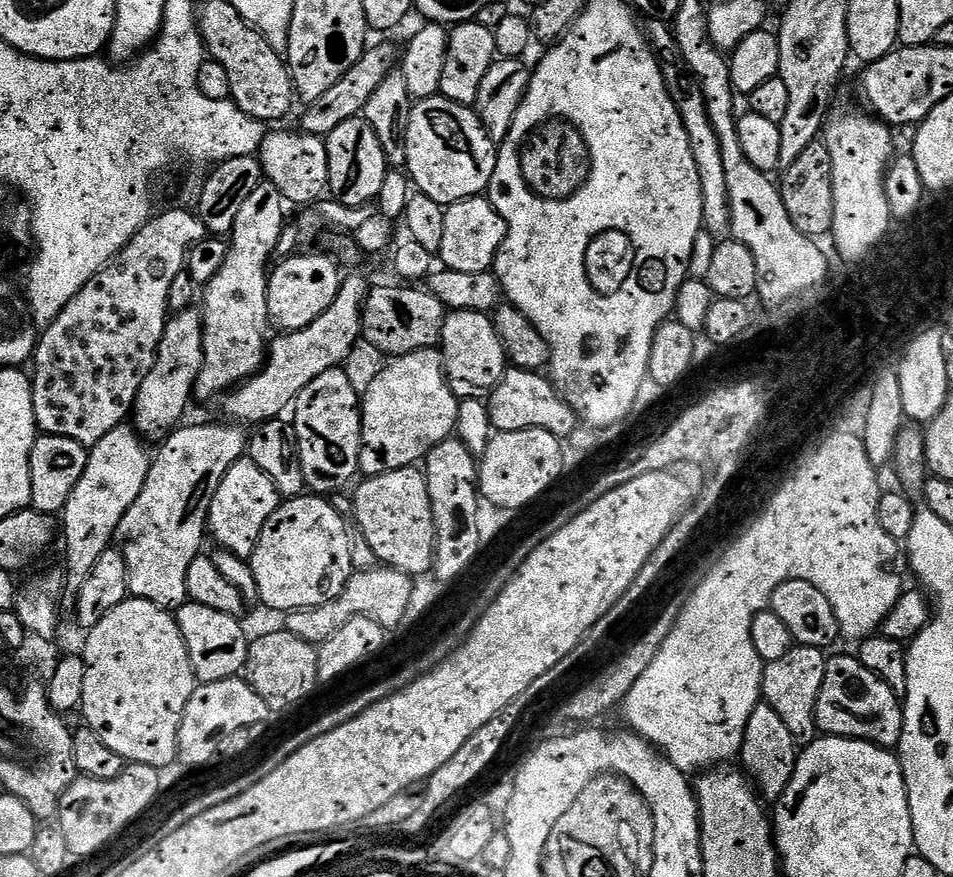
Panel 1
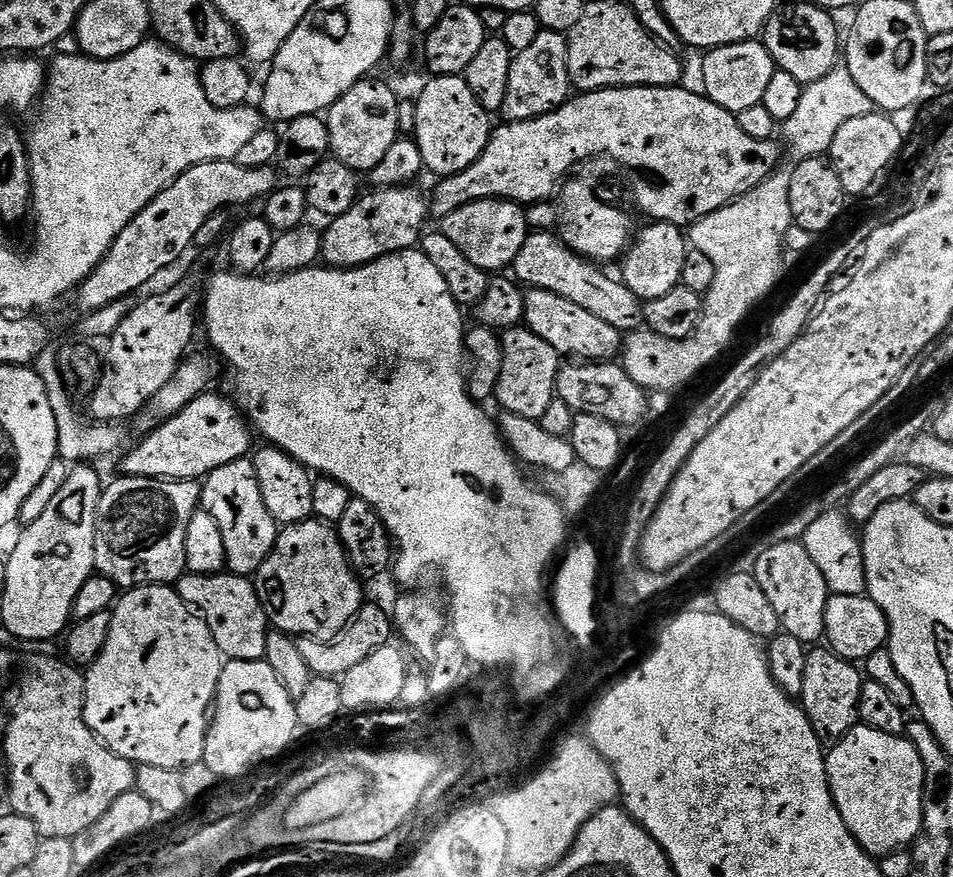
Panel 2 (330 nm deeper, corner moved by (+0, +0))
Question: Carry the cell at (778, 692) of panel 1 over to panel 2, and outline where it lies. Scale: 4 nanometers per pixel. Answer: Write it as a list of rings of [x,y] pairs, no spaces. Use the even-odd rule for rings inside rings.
[[[816,646],[809,651],[806,674],[802,678],[802,694],[798,700],[818,739],[835,742],[842,739],[851,728],[857,727],[863,685],[861,669],[853,661],[844,660],[827,646]]]

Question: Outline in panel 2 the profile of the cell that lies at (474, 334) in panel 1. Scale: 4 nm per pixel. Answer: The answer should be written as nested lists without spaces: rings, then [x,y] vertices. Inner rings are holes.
[[[527,326],[507,329],[502,336],[502,374],[496,383],[495,403],[500,403],[499,407],[510,414],[522,414],[522,418],[540,420],[550,402],[557,399],[556,378],[561,367],[562,357],[554,350],[554,346],[550,346],[550,342],[542,342],[542,338],[538,338],[538,334],[531,332]]]

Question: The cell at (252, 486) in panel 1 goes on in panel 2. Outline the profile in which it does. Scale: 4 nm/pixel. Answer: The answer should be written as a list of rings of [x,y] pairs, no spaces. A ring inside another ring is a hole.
[[[245,458],[226,462],[204,477],[200,490],[200,502],[203,511],[218,522],[222,529],[222,539],[226,546],[227,571],[233,576],[255,577],[256,571],[266,562],[272,553],[272,547],[278,535],[278,525],[270,518],[266,502],[262,502],[262,490],[258,490],[258,474],[254,474],[251,459]]]

